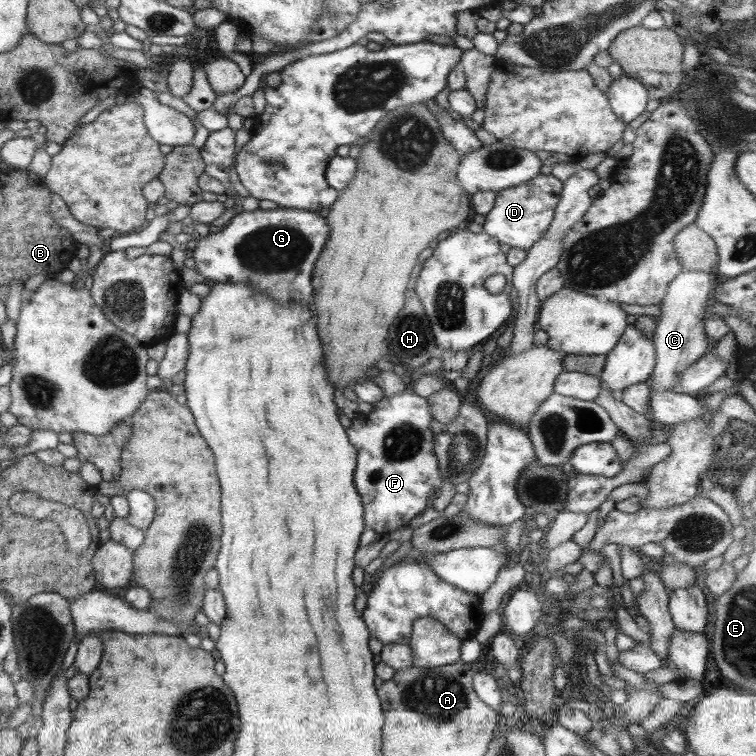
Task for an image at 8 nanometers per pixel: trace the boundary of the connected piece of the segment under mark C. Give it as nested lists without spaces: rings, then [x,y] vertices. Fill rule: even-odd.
[[[681,272],[675,276],[674,280],[668,285],[666,294],[659,304],[660,315],[656,318],[655,329],[652,335],[655,352],[655,368],[647,382],[652,390],[676,390],[677,374],[683,372],[693,362],[696,362],[701,356],[704,356],[712,347],[711,340],[708,340],[703,329],[703,320],[707,317],[705,307],[707,298],[712,290],[712,284],[709,282],[709,273],[703,272]]]

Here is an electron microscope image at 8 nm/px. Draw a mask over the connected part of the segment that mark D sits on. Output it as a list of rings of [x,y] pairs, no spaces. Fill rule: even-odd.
[[[537,173],[535,178],[517,184],[509,189],[495,191],[493,209],[485,214],[483,232],[497,240],[499,244],[506,244],[511,248],[519,248],[527,252],[535,242],[538,242],[554,216],[559,202],[562,182],[551,174]]]

